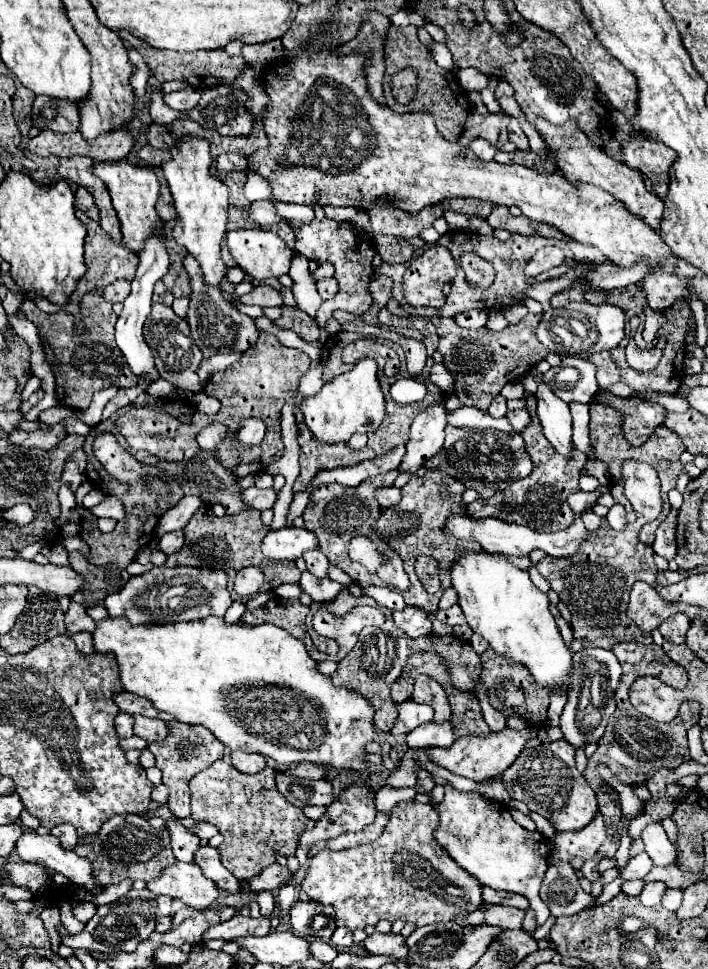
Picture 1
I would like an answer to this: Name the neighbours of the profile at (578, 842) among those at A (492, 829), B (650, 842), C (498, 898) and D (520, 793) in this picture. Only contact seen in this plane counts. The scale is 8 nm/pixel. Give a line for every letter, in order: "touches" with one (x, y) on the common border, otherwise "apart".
A: touches (548, 848)
B: apart
C: apart
D: touches (580, 828)

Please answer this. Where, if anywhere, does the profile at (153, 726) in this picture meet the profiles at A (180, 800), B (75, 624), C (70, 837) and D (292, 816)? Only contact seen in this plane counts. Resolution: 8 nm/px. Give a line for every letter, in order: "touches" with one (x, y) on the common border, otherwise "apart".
A: touches (164, 738)
B: apart
C: apart
D: apart

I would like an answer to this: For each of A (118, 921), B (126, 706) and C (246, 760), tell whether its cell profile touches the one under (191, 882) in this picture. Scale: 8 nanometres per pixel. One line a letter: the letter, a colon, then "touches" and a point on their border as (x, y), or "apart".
A: touches (165, 896)
B: apart
C: apart

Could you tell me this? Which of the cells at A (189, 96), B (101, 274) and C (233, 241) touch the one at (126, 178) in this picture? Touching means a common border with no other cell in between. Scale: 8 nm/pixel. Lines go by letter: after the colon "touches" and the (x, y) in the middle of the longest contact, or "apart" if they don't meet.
A: apart
B: touches (128, 248)
C: apart

